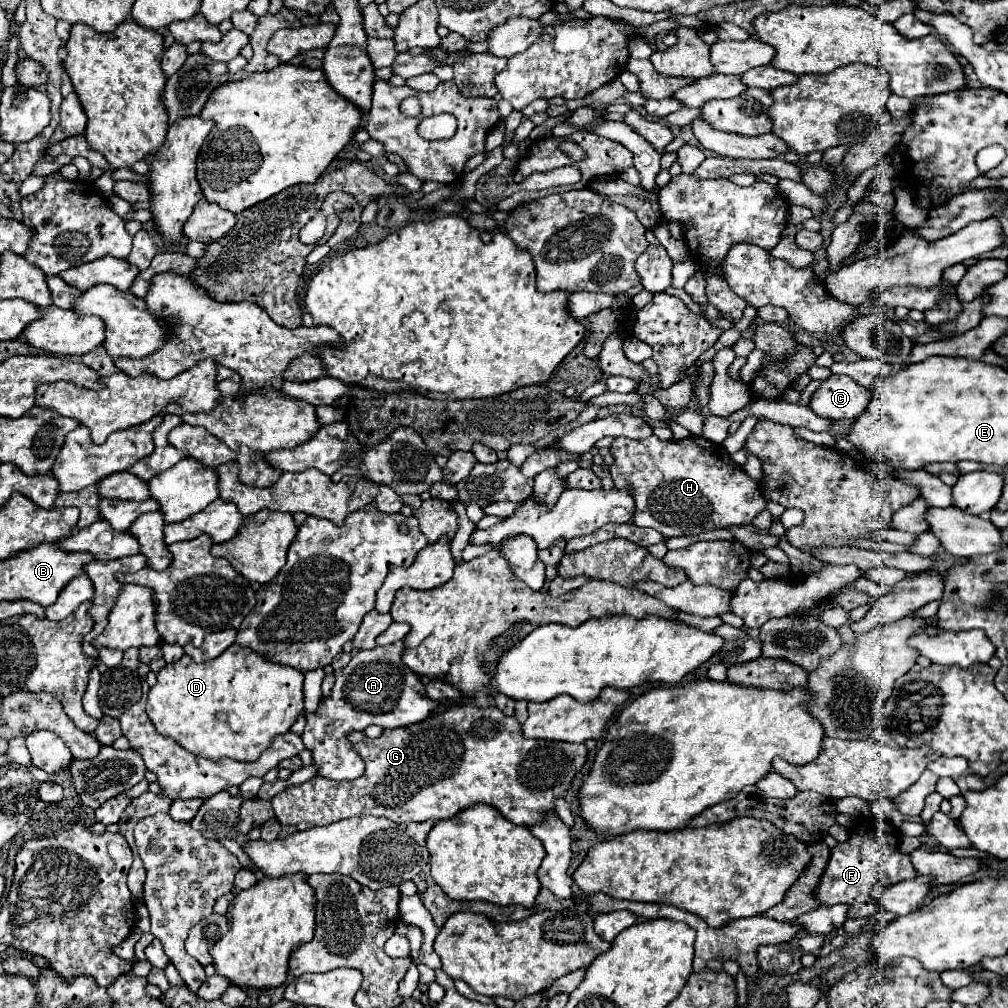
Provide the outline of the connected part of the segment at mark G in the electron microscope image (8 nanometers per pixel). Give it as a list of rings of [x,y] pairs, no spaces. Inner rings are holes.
[[[465,703],[465,705],[455,705],[443,713],[437,713],[421,723],[415,723],[415,725],[409,725],[409,727],[399,727],[399,729],[385,729],[379,737],[375,739],[369,739],[365,737],[363,741],[359,743],[353,743],[353,749],[359,753],[359,757],[363,759],[365,763],[365,771],[359,779],[353,779],[353,781],[333,781],[333,779],[325,779],[321,775],[313,777],[311,781],[303,783],[303,785],[291,785],[287,787],[285,791],[277,793],[273,799],[271,799],[271,805],[273,805],[273,811],[275,811],[275,817],[281,825],[295,825],[297,831],[305,831],[305,829],[311,829],[311,827],[321,827],[321,825],[329,825],[329,823],[335,823],[335,821],[341,821],[341,819],[347,819],[347,817],[363,817],[363,815],[373,815],[373,817],[387,817],[395,823],[407,823],[407,821],[427,821],[427,819],[433,819],[433,821],[441,821],[441,819],[451,819],[455,813],[475,805],[475,803],[485,803],[485,805],[493,805],[507,821],[515,823],[515,825],[535,825],[539,821],[543,821],[543,815],[545,811],[553,811],[553,803],[555,803],[555,797],[561,797],[569,787],[571,787],[571,779],[575,777],[577,771],[581,771],[581,767],[585,765],[585,759],[587,759],[587,747],[581,743],[581,745],[569,745],[569,743],[561,743],[561,741],[533,741],[533,739],[525,739],[521,737],[521,725],[517,723],[515,717],[505,717],[497,707],[487,707],[487,709],[479,709],[471,703]]]

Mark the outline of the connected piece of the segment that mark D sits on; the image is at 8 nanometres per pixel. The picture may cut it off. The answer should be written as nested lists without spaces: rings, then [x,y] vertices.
[[[233,643],[219,657],[203,663],[195,663],[189,655],[183,655],[177,663],[165,665],[157,673],[157,685],[151,687],[147,699],[147,715],[155,729],[185,745],[191,753],[201,753],[213,761],[229,757],[235,761],[255,761],[273,737],[287,733],[303,709],[303,673],[281,663],[273,663],[249,647]]]

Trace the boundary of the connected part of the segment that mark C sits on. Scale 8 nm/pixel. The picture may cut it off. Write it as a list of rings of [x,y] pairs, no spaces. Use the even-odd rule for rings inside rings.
[[[831,375],[813,393],[809,407],[823,419],[857,419],[871,401],[871,391],[857,385],[851,377]]]

